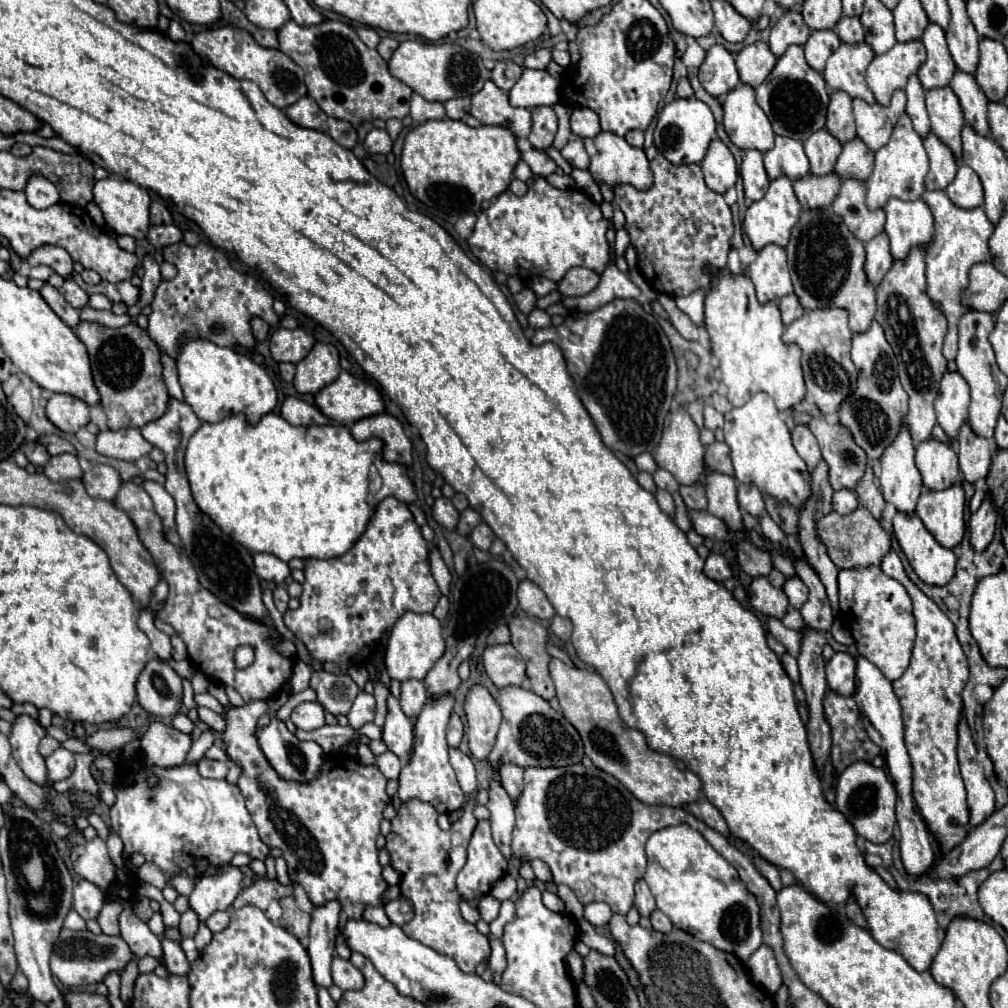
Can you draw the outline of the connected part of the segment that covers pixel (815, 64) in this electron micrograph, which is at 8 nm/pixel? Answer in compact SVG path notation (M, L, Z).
M824 29L824 31L812 31L810 39L806 41L804 45L804 51L806 51L806 61L808 65L822 73L824 65L826 65L826 59L830 57L830 53L834 53L834 49L840 47L840 39L834 31L830 29Z

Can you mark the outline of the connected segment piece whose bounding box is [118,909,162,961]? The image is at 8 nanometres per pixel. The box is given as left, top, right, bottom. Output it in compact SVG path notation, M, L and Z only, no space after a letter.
M124 909L120 913L120 919L118 919L118 925L120 925L120 935L122 939L128 943L130 951L136 955L136 957L144 957L144 955L154 955L162 961L162 945L160 945L160 939L148 929L148 925L144 921L140 921L134 911L130 909Z

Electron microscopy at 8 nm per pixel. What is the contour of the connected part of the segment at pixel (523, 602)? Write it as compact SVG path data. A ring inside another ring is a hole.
M524 579L520 581L520 587L518 587L518 603L520 607L532 615L532 617L538 617L538 619L552 619L554 617L554 607L550 605L546 593L532 581Z

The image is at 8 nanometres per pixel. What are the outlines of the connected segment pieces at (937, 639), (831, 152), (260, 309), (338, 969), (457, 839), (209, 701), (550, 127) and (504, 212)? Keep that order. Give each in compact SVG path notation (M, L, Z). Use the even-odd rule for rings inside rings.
M890 551L882 559L880 569L888 577L900 581L914 603L916 641L912 659L906 673L892 683L902 705L902 719L906 727L904 739L914 769L914 801L922 817L928 821L930 831L942 845L946 845L946 849L952 849L966 837L970 819L966 789L956 757L958 723L962 719L962 689L968 681L968 659L956 639L952 621L908 579L896 551Z
M820 129L804 141L804 151L810 161L810 173L822 177L822 175L828 175L834 171L842 145L826 129Z
M180 241L164 249L164 259L176 265L178 275L170 281L162 281L156 289L154 309L148 317L148 335L156 341L160 351L168 353L170 357L176 359L180 337L202 337L222 347L234 347L240 343L252 349L256 345L250 329L252 317L260 317L272 327L278 325L280 317L272 309L272 295L258 279L234 271L226 255L214 245L200 241L198 245L188 247L184 241ZM216 325L222 327L220 333L214 331Z
M334 957L332 961L332 979L340 989L362 989L364 985L364 977L362 973L346 959L342 957Z
M476 793L468 797L462 807L462 817L452 823L448 831L442 831L436 823L436 809L422 801L408 801L400 807L392 819L392 831L386 837L386 849L390 851L390 863L402 875L402 897L412 901L414 919L404 925L404 933L442 955L452 957L464 973L474 973L482 959L490 955L488 937L482 935L476 925L468 923L458 909L460 893L456 891L456 875L466 863L466 847L478 823L474 817Z
M208 692L203 694L195 694L194 699L198 706L204 706L212 709L216 713L220 713L220 715L224 715L224 707L220 705L217 699L215 699Z
M534 107L532 109L532 131L528 135L530 143L536 149L546 149L552 145L558 131L558 119L552 107Z
M544 177L534 179L526 195L518 197L512 191L498 195L478 219L472 237L468 239L474 257L490 271L502 271L524 279L542 275L552 281L560 281L572 267L586 267L594 273L602 273L610 263L610 243L606 231L614 227L608 221L600 205L590 201L584 191L556 189Z

